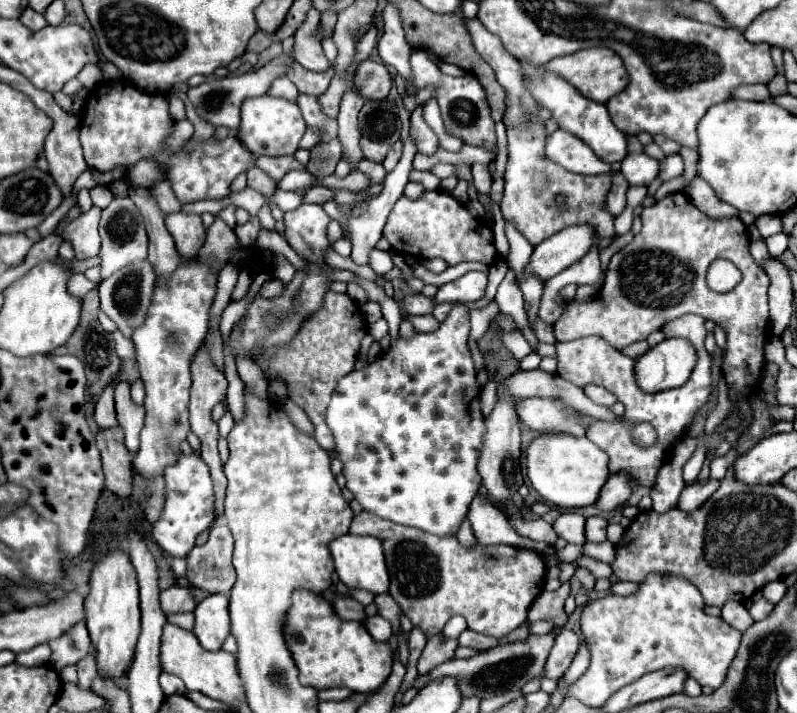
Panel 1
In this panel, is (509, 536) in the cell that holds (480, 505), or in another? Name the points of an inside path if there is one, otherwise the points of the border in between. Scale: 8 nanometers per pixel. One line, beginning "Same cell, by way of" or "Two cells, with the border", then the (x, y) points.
Same cell, by way of (494, 524)

